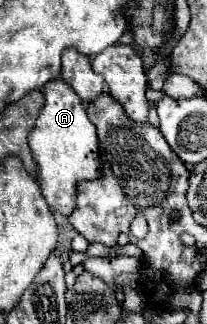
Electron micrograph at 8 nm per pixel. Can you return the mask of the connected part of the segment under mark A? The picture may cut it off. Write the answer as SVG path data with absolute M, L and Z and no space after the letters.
M62 78L50 80L42 88L42 92L44 92L44 106L36 118L34 128L28 134L28 142L32 148L32 156L38 164L42 194L48 206L68 216L74 210L76 184L82 180L94 180L102 172L98 162L96 128L90 122L78 94Z

